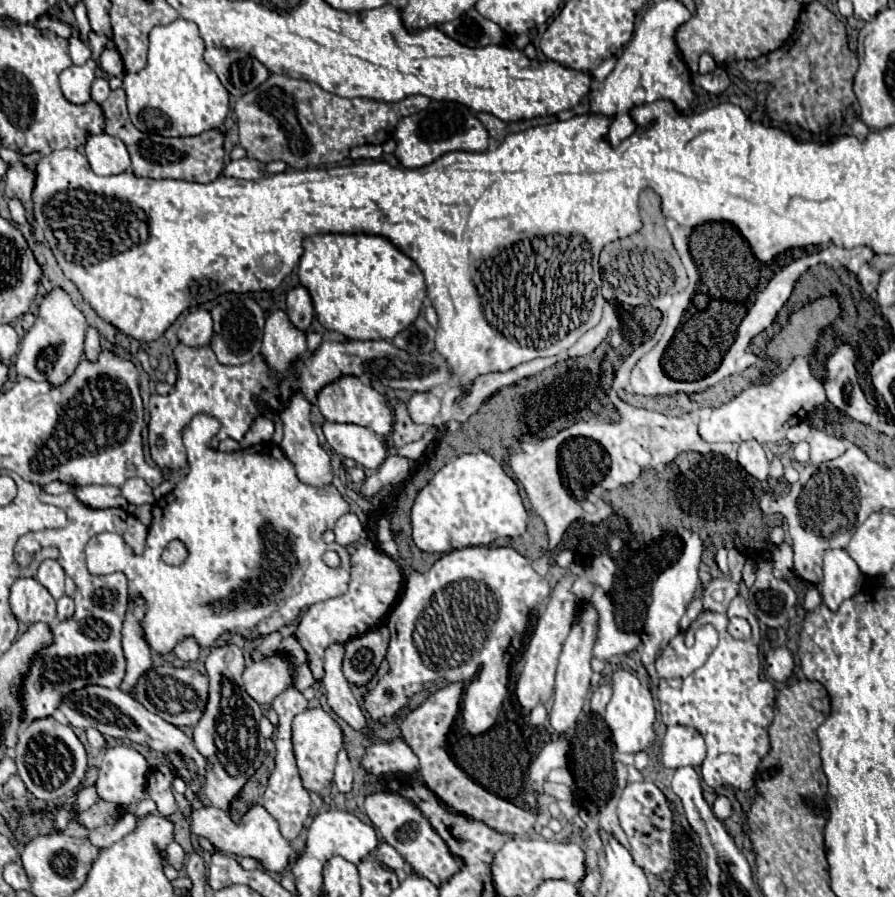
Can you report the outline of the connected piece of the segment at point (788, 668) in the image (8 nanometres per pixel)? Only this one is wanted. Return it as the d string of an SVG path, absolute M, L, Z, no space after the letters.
M776 648L766 654L766 672L772 680L784 682L794 668L794 660L788 648Z

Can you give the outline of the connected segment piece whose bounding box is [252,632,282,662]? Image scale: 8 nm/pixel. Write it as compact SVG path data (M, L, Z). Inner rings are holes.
M272 632L272 634L264 636L264 640L254 648L254 652L252 652L252 660L254 660L254 662L260 662L262 658L272 656L272 654L278 650L280 642L282 642L282 634L280 634L280 632Z

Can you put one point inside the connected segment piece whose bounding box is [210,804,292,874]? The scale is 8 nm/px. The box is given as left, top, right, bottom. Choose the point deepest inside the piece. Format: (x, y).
(257, 835)

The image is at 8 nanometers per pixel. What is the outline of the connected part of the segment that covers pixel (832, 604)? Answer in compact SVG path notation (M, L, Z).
M826 550L824 580L820 584L820 590L822 590L824 604L832 612L836 612L846 598L852 598L858 592L856 588L858 576L860 570L846 550Z

